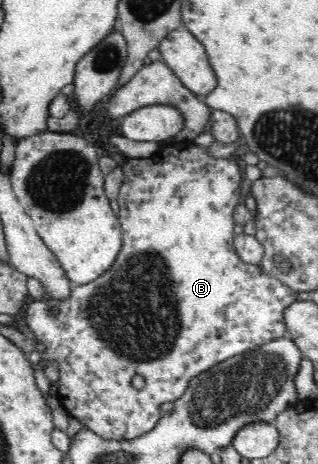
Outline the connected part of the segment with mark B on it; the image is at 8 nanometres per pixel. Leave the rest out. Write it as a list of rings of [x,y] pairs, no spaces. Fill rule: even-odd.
[[[194,143],[194,150],[176,150],[176,156],[170,152],[156,150],[152,156],[132,157],[132,160],[128,160],[122,170],[126,174],[126,182],[119,185],[117,204],[120,204],[118,218],[120,218],[123,242],[112,268],[108,268],[106,272],[102,272],[102,276],[98,276],[96,280],[88,284],[72,285],[70,296],[66,300],[59,301],[47,297],[38,301],[33,300],[26,308],[26,316],[24,316],[26,326],[30,327],[37,341],[46,348],[43,359],[53,360],[58,366],[59,382],[53,391],[61,406],[67,410],[69,415],[78,419],[87,429],[94,431],[101,438],[118,441],[133,440],[152,430],[162,416],[160,406],[164,402],[174,403],[178,396],[182,396],[182,392],[186,392],[187,381],[191,377],[198,376],[200,372],[206,372],[208,368],[212,368],[214,364],[222,360],[228,360],[232,356],[241,356],[276,338],[288,336],[286,323],[282,320],[282,312],[286,310],[288,304],[298,299],[297,293],[290,287],[268,275],[258,264],[246,264],[236,252],[236,247],[233,245],[236,224],[234,212],[240,202],[240,192],[242,192],[242,172],[240,172],[240,167],[236,166],[234,158],[230,160],[208,158],[204,147],[198,148]],[[52,309],[57,309],[57,315],[50,313]],[[134,376],[144,377],[143,390],[135,390],[131,385],[131,378]]]

